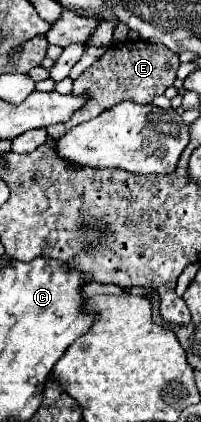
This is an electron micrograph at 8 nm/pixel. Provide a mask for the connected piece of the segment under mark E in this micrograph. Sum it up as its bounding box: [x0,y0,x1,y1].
[47,40,179,140]

